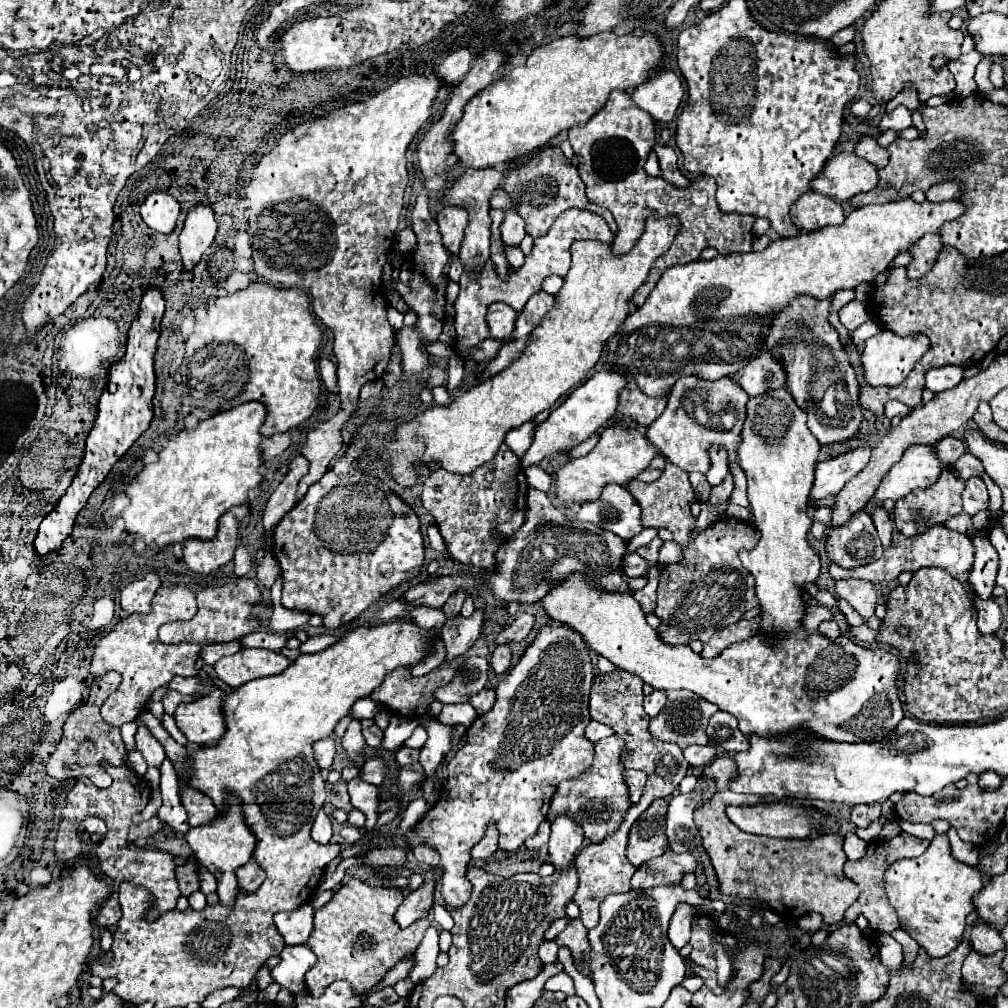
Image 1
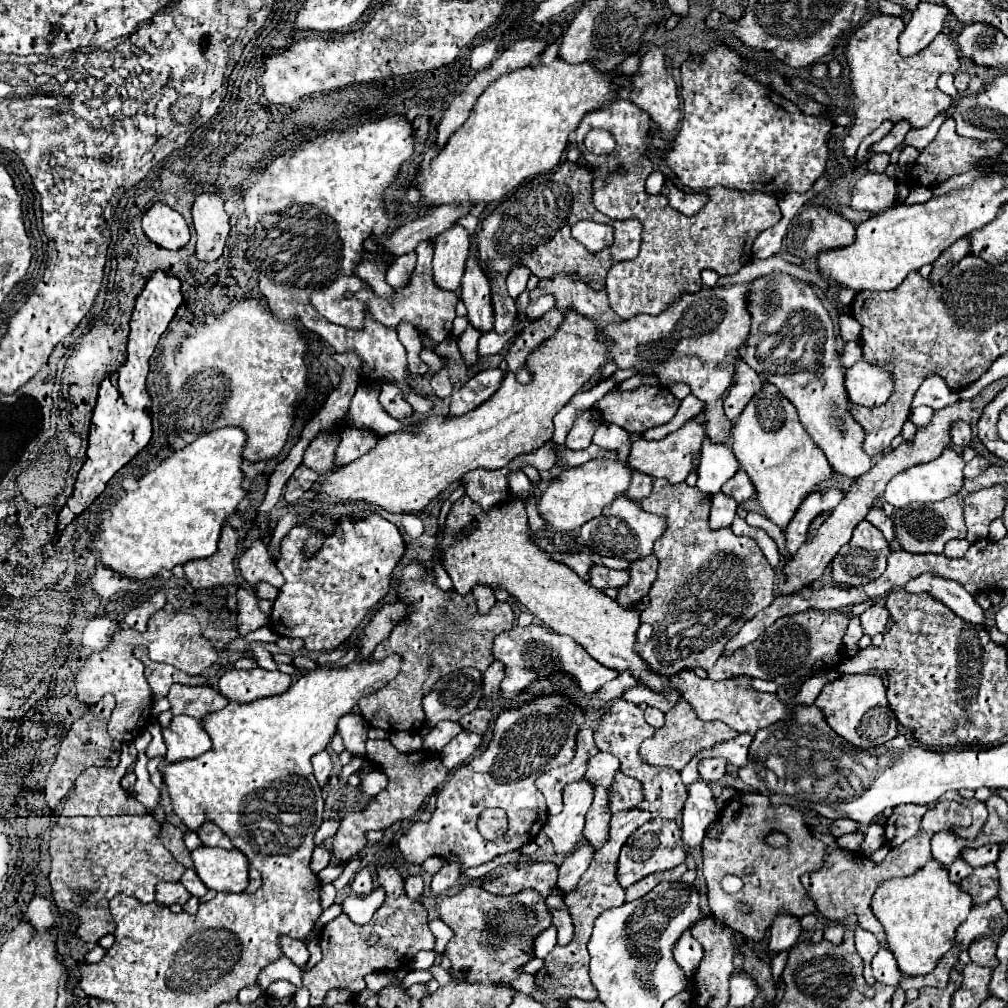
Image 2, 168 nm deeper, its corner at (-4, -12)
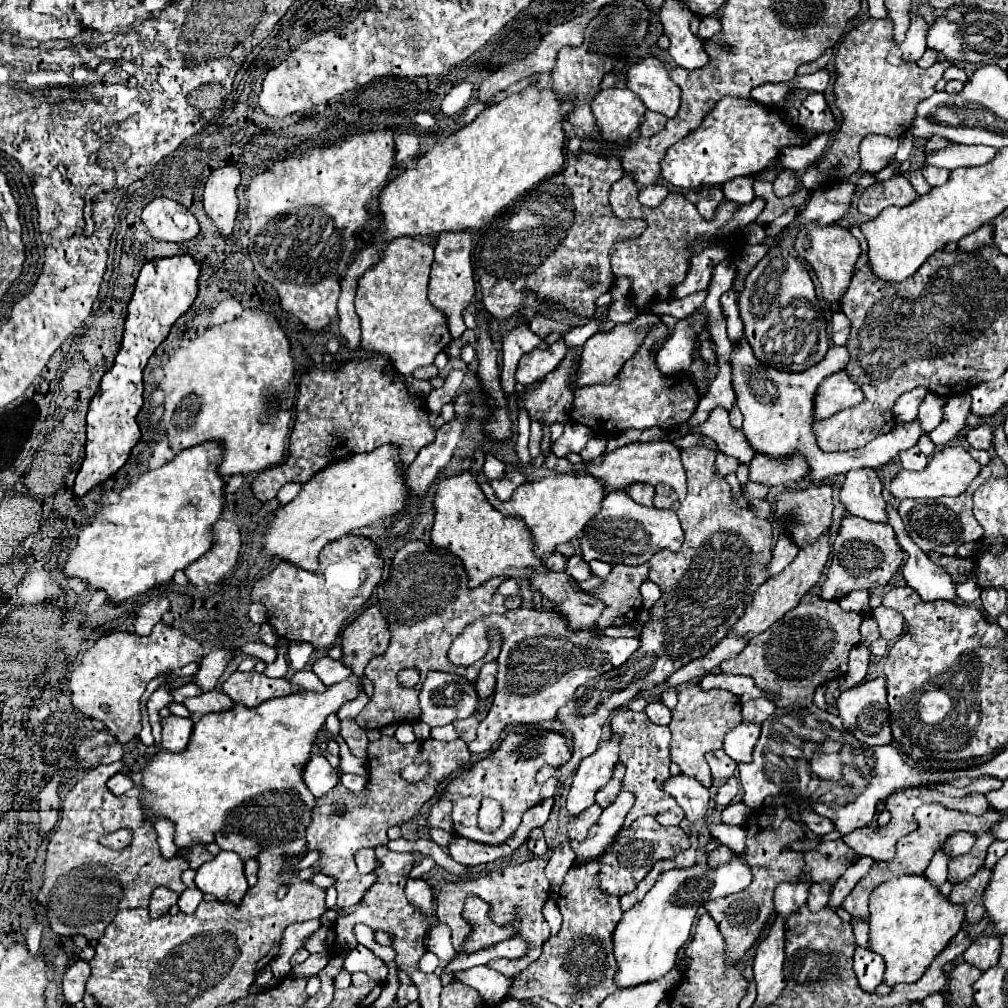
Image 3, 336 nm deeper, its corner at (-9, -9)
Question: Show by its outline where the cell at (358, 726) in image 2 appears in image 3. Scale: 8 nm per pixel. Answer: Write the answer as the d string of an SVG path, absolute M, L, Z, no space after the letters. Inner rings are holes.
M361 691L361 695L357 697L357 699L353 699L353 701L349 701L349 703L345 703L339 711L337 711L337 717L341 719L341 721L347 721L347 719L355 719L361 711L363 711L363 707L367 705L367 701L369 701L369 697Z

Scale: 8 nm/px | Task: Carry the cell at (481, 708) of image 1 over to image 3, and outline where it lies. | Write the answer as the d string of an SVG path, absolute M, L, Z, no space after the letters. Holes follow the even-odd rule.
M471 715L467 719L457 719L457 723L455 723L455 729L463 741L473 741L477 727L479 727L479 721L475 715Z

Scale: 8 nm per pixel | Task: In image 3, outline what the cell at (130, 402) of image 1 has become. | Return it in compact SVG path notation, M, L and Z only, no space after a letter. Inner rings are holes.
M189 255L155 259L143 265L137 277L135 293L129 301L129 315L121 349L115 357L113 367L103 375L101 387L89 405L85 445L87 455L75 479L75 497L87 495L91 489L119 471L125 465L131 449L141 439L137 413L143 407L143 369L159 343L163 343L163 339L169 335L171 325L193 305L197 297L197 277L199 263Z

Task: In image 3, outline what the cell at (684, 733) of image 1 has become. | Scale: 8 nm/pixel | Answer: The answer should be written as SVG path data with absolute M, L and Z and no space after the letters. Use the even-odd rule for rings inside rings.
M687 683L687 687L681 687L679 691L679 703L671 711L673 719L669 723L669 729L673 733L671 743L669 743L669 753L671 761L681 767L685 775L691 775L699 779L701 785L711 787L711 769L705 761L705 753L713 749L723 747L723 739L731 727L737 727L741 723L741 703L739 699L723 689L711 689L711 691L701 691L697 683Z

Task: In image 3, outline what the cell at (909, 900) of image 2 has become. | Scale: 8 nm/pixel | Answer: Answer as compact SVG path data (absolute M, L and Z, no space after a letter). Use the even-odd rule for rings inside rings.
M905 875L881 883L871 893L869 913L871 951L885 959L887 969L883 983L889 987L895 983L919 981L933 959L949 945L965 923L965 907L951 903L925 875Z

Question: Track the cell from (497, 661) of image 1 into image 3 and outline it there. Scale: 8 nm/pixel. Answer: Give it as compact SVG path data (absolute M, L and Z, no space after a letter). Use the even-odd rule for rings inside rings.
M491 661L481 669L475 683L479 697L489 697L495 691L495 677L497 677L497 661Z

